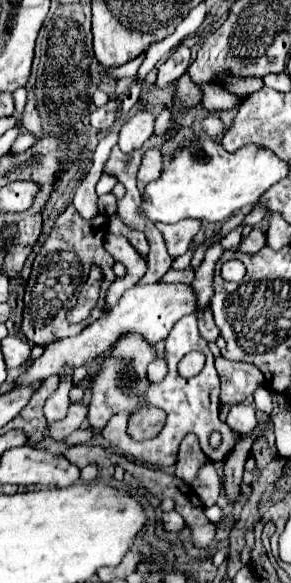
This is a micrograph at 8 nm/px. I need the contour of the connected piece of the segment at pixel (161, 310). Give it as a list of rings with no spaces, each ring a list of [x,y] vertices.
[[[155,282],[155,284],[147,284],[147,286],[131,286],[107,314],[103,314],[99,320],[89,324],[81,334],[77,334],[73,338],[63,338],[63,340],[51,342],[45,348],[45,354],[27,368],[27,372],[21,376],[17,386],[33,386],[37,390],[41,386],[41,382],[47,376],[57,374],[63,364],[71,364],[73,368],[79,368],[79,366],[99,358],[101,354],[107,354],[111,350],[111,346],[115,344],[115,340],[125,332],[143,334],[151,344],[157,344],[159,340],[167,338],[167,334],[171,332],[171,328],[175,326],[175,322],[181,316],[193,314],[195,310],[197,310],[197,296],[195,296],[195,290],[191,284]]]

